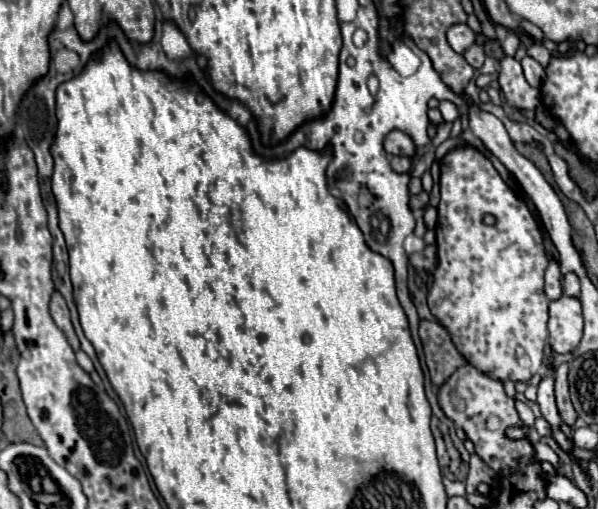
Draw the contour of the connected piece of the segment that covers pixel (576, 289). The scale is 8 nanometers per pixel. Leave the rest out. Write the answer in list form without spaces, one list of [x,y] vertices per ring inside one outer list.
[[[566,274],[564,276],[564,292],[566,292],[566,296],[578,298],[578,294],[580,294],[580,280],[578,280],[576,274]]]

